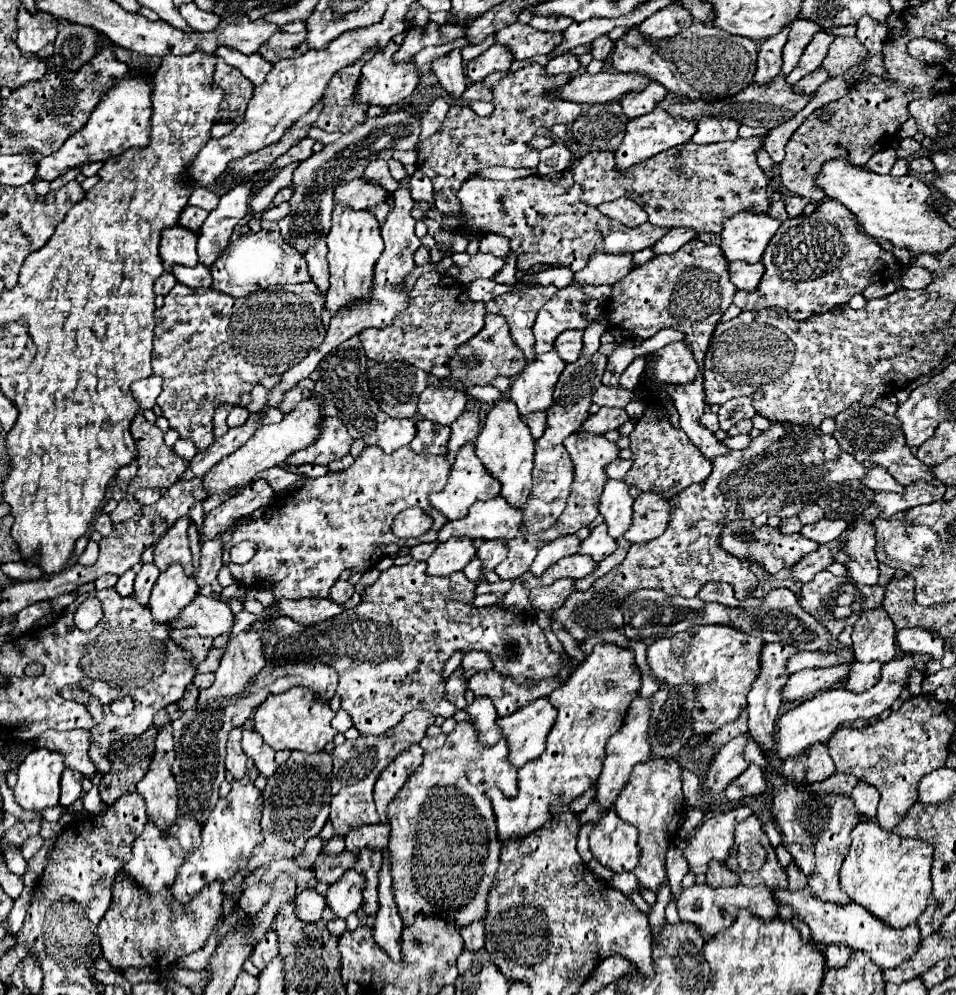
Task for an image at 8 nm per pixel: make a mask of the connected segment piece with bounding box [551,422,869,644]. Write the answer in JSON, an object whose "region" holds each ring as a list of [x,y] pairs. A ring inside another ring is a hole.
{"region":[[[777,422],[771,430],[753,438],[747,448],[733,450],[729,452],[729,456],[719,456],[717,460],[713,460],[713,472],[705,482],[693,484],[685,488],[685,492],[679,492],[675,496],[673,500],[675,510],[673,510],[671,522],[659,538],[653,538],[643,544],[633,544],[631,550],[627,552],[627,558],[609,574],[597,578],[589,590],[581,592],[573,588],[565,604],[557,610],[551,610],[551,618],[555,622],[561,622],[561,626],[581,644],[587,636],[597,634],[597,632],[611,632],[611,630],[621,632],[623,630],[621,604],[629,594],[641,588],[663,590],[667,596],[693,598],[707,582],[727,582],[735,588],[735,598],[743,602],[753,596],[753,590],[757,588],[759,582],[745,560],[739,562],[735,556],[731,556],[729,552],[721,548],[719,534],[721,534],[723,524],[735,518],[755,518],[761,512],[773,512],[775,516],[783,516],[783,518],[797,516],[803,508],[807,508],[809,504],[815,504],[833,482],[861,480],[863,476],[867,476],[867,472],[869,470],[861,462],[857,462],[851,454],[841,450],[841,446],[837,444],[833,436],[823,434],[819,428],[791,426],[791,430],[785,432],[781,422]]]}

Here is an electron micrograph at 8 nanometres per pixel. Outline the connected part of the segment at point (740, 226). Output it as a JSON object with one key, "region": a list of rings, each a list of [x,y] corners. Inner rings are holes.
{"region":[[[737,212],[723,224],[721,250],[729,262],[743,260],[755,264],[761,260],[779,226],[781,220],[769,212]]]}

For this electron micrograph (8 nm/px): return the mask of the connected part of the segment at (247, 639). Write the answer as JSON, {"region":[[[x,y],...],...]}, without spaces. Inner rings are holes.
{"region":[[[245,630],[235,636],[225,648],[221,664],[215,672],[215,682],[201,690],[197,707],[202,707],[221,696],[241,694],[251,688],[251,678],[255,678],[265,666],[261,634],[255,630]]]}

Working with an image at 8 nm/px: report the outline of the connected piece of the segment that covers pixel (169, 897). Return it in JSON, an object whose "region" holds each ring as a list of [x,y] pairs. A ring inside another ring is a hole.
{"region":[[[119,872],[113,884],[113,902],[99,924],[103,958],[117,972],[127,966],[149,966],[155,972],[165,972],[177,958],[199,950],[207,942],[211,928],[221,914],[221,904],[223,892],[217,882],[205,886],[191,902],[179,904],[169,888],[157,892],[157,896],[149,896],[149,892],[137,892],[133,882],[125,880],[125,874]]]}

